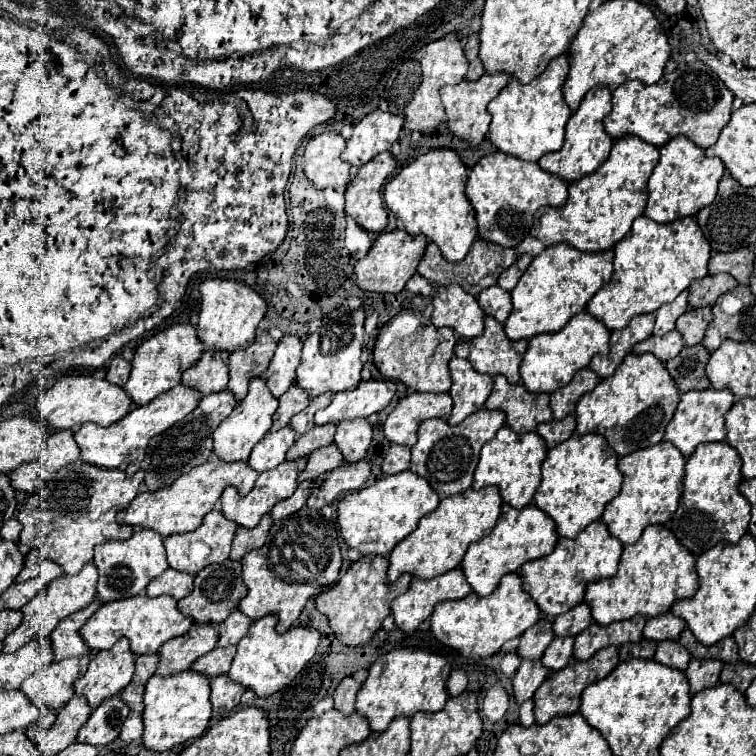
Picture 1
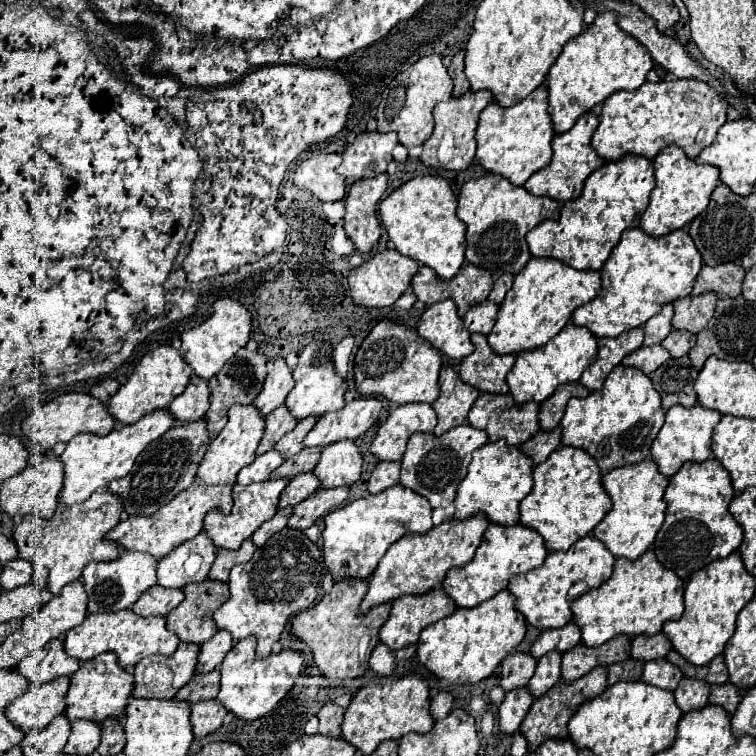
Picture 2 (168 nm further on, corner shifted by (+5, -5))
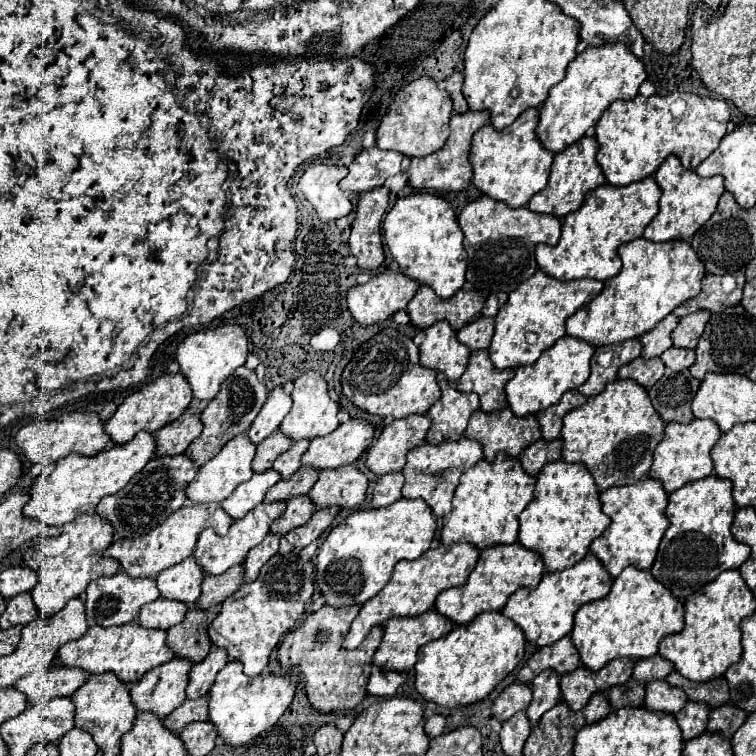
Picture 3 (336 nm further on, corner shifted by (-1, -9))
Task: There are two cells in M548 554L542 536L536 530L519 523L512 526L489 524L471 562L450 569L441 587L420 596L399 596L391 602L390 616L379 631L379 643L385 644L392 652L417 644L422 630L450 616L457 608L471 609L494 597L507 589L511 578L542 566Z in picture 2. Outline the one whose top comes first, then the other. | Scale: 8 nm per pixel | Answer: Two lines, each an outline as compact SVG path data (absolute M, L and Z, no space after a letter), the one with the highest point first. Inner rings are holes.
M519 523L512 526L489 524L471 562L466 566L450 569L443 578L441 588L457 608L471 609L507 589L511 578L542 566L548 554L542 536L536 530Z
M441 587L420 596L399 596L391 602L390 616L379 631L379 643L385 644L392 652L417 644L422 630L450 616L456 609L455 603Z

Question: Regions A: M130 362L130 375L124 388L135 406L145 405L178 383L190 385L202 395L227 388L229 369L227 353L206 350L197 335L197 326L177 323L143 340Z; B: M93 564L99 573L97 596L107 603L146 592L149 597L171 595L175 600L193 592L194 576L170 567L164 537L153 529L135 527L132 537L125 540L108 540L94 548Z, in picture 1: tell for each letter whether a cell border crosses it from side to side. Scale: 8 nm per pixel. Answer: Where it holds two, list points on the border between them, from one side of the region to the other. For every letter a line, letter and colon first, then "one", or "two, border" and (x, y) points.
A: two, border (206, 350), (181, 374), (182, 382)
B: two, border (169, 567), (155, 576), (146, 585), (145, 591)

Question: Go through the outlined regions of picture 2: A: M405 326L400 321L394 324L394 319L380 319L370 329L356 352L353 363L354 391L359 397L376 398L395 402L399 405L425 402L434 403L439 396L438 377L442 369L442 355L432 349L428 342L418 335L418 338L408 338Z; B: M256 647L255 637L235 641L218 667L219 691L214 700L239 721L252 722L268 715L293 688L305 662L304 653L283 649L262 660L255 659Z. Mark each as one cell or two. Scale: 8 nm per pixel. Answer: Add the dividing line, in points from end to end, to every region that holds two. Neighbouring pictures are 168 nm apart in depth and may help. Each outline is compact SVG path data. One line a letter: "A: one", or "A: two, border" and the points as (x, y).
A: one
B: one

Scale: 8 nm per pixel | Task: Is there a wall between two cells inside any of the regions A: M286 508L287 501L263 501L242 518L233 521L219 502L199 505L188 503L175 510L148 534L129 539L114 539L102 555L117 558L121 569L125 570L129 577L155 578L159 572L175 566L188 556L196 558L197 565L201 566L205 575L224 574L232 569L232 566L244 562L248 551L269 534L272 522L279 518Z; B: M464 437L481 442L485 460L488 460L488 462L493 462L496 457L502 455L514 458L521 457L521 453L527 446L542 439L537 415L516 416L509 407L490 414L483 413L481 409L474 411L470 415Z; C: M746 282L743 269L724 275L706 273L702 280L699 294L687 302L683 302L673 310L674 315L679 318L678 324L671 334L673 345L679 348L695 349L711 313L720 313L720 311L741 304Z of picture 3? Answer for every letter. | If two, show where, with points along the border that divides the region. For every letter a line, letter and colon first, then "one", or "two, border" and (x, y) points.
A: two, border (233, 521), (229, 530), (222, 535), (212, 528), (206, 528), (197, 538), (193, 555)
B: one
C: two, border (711, 312), (701, 308), (683, 315), (679, 319)

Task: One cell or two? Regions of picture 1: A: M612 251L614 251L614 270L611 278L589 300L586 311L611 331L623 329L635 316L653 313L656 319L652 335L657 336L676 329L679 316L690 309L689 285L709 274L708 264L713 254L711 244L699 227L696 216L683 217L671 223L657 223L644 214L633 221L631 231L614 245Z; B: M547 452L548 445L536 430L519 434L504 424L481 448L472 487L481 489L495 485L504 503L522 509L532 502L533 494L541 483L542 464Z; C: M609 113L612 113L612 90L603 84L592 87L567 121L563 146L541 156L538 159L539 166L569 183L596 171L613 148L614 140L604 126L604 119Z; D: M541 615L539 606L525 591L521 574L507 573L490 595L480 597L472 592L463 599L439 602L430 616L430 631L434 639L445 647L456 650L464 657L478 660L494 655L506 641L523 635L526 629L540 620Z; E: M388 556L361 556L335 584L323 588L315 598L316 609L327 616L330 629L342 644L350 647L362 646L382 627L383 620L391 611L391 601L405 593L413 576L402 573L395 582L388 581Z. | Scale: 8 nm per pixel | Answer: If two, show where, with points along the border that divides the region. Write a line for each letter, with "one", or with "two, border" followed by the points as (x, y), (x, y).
A: two, border (687, 289), (685, 288), (673, 300), (665, 302), (654, 314)
B: one
C: one
D: one
E: one

